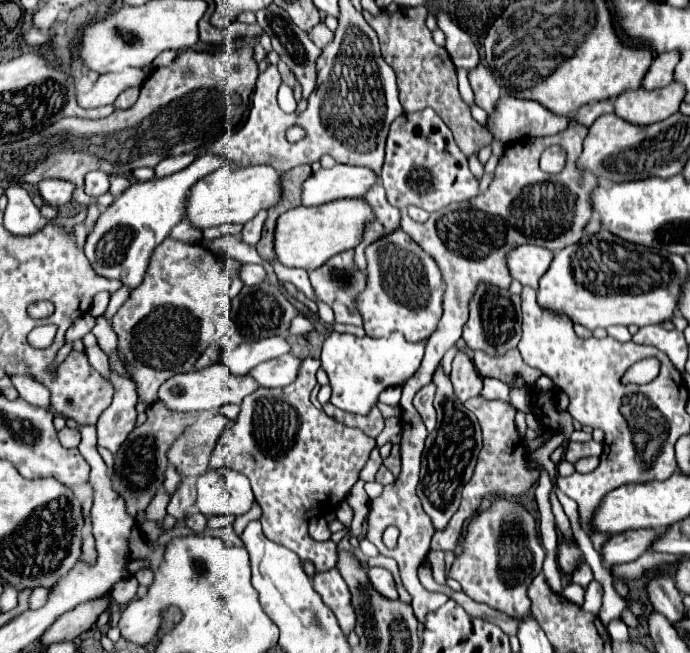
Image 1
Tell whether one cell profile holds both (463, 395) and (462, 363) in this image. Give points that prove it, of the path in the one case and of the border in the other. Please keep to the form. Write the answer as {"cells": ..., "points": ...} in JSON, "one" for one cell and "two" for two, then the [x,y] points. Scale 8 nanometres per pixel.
{"cells":"one","points":[[466,393]]}

